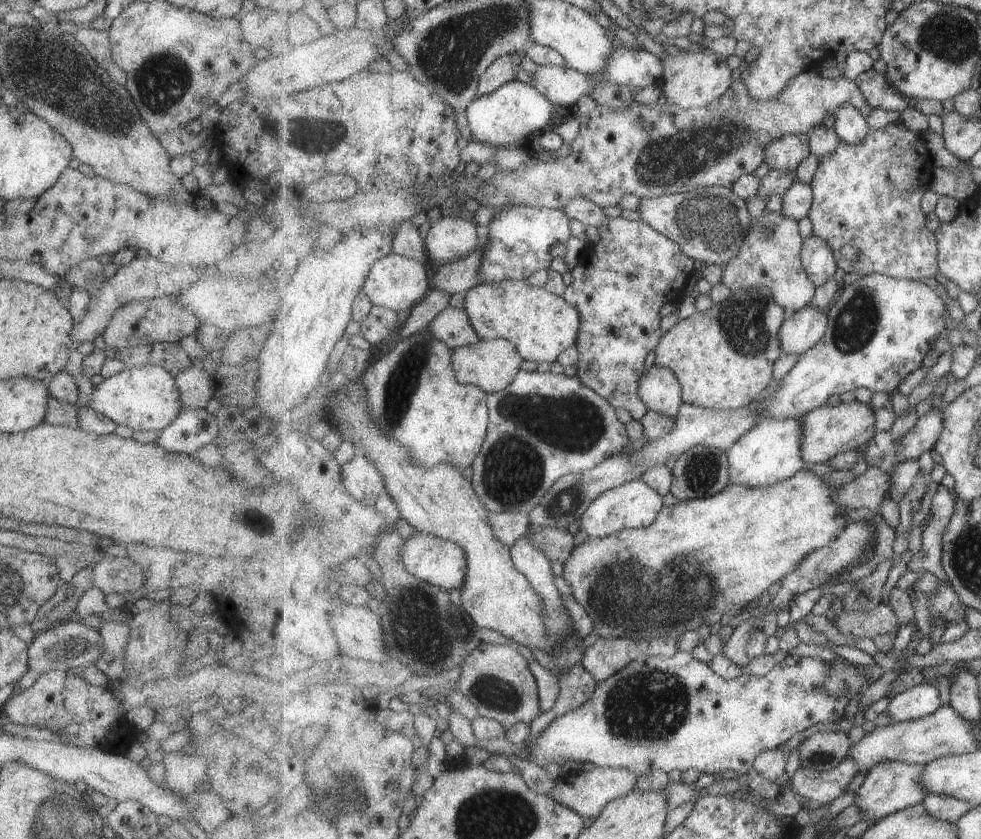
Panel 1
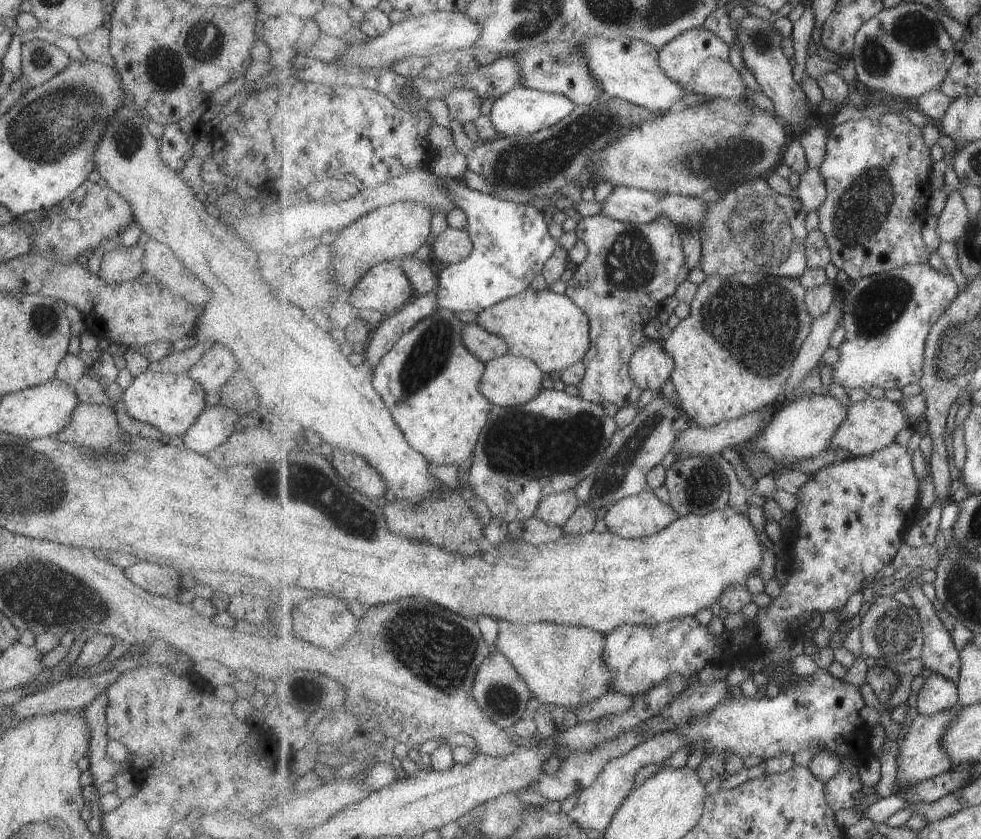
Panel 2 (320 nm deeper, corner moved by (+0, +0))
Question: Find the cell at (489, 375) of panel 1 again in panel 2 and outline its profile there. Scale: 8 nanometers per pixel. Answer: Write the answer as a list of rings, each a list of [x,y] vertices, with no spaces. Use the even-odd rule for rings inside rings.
[[[510,353],[503,354],[503,356],[497,356],[497,358],[485,363],[485,372],[481,376],[479,388],[493,405],[527,404],[543,390],[543,378],[545,378],[543,374],[541,368],[533,360],[523,356],[514,356]]]

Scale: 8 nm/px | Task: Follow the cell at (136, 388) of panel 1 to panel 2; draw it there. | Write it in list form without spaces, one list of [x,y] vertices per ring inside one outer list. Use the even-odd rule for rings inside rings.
[[[145,370],[140,376],[133,377],[131,384],[123,389],[121,404],[125,407],[127,416],[153,426],[163,438],[180,438],[205,408],[204,394],[203,388],[197,382],[193,382],[187,373],[165,374]]]

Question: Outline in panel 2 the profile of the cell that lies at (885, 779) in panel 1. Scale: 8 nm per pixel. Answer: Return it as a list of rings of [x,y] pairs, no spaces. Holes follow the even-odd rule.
[[[958,703],[953,709],[943,710],[943,712],[933,714],[933,716],[921,714],[921,716],[914,717],[913,724],[905,735],[898,754],[895,792],[902,793],[905,786],[919,784],[919,782],[923,782],[923,780],[929,780],[929,778],[934,778],[935,776],[952,770],[953,764],[951,758],[949,758],[949,754],[943,750],[941,738],[945,736],[947,728],[949,728],[951,722],[953,722],[953,716],[957,716],[957,712],[959,712],[961,708],[962,705]]]

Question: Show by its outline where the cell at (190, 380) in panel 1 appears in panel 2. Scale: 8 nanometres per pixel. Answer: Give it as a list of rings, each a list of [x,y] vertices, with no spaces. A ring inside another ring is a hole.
[[[213,343],[203,351],[198,362],[191,366],[187,374],[208,394],[218,392],[236,369],[233,354],[220,343]]]

